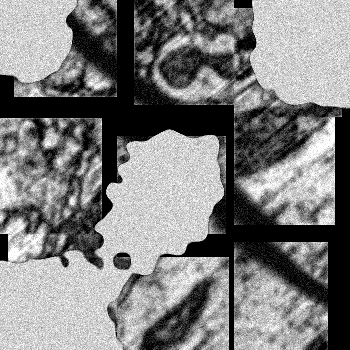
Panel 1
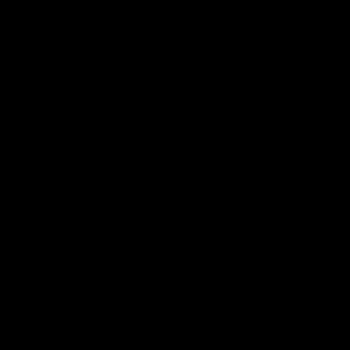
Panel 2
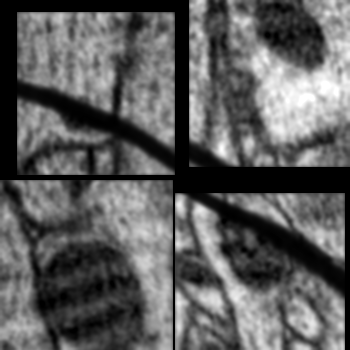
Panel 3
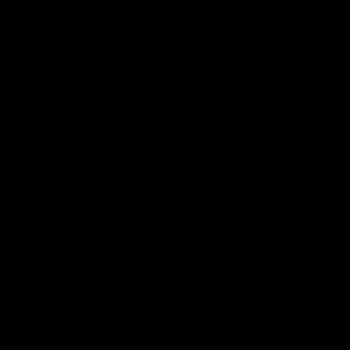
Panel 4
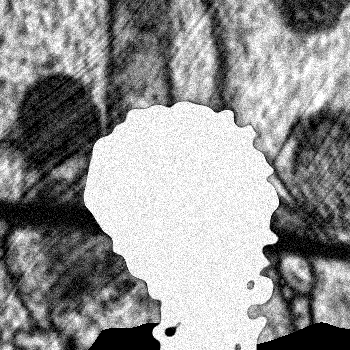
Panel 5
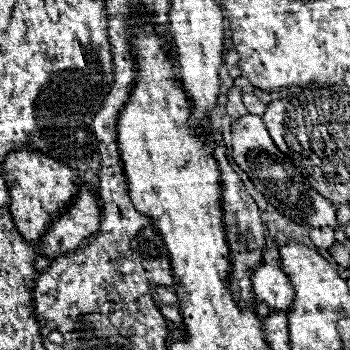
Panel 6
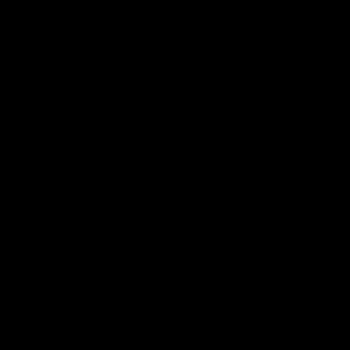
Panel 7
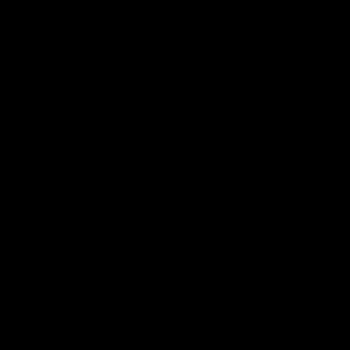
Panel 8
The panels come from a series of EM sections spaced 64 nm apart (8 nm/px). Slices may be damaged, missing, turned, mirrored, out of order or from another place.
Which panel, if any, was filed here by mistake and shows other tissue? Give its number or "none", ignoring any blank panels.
1

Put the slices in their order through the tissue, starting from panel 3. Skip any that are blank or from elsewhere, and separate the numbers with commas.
3, 6, 5

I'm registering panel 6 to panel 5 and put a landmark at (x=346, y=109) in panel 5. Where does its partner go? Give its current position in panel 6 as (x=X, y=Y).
(x=335, y=79)

